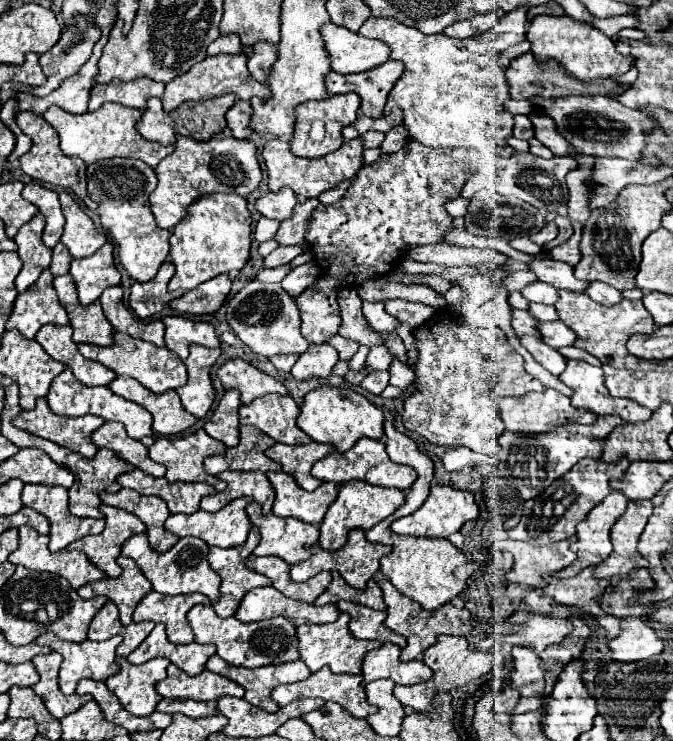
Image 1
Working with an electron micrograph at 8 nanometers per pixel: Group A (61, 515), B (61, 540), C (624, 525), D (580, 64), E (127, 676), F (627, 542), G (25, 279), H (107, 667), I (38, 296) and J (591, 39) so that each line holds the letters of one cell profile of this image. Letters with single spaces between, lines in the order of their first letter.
A B
C F
D J
E
G
H
I

